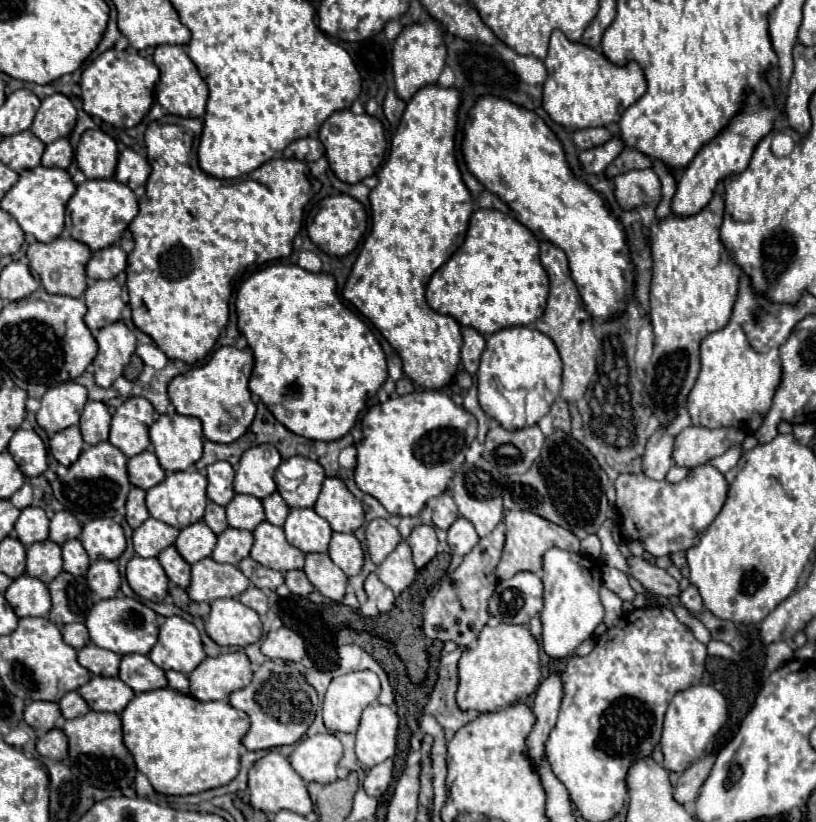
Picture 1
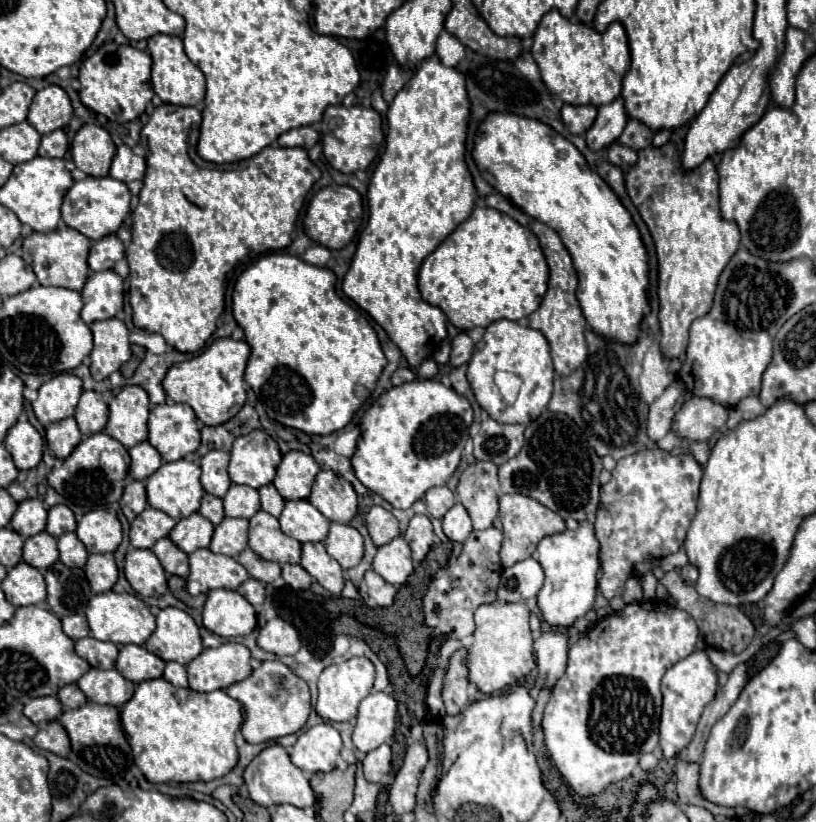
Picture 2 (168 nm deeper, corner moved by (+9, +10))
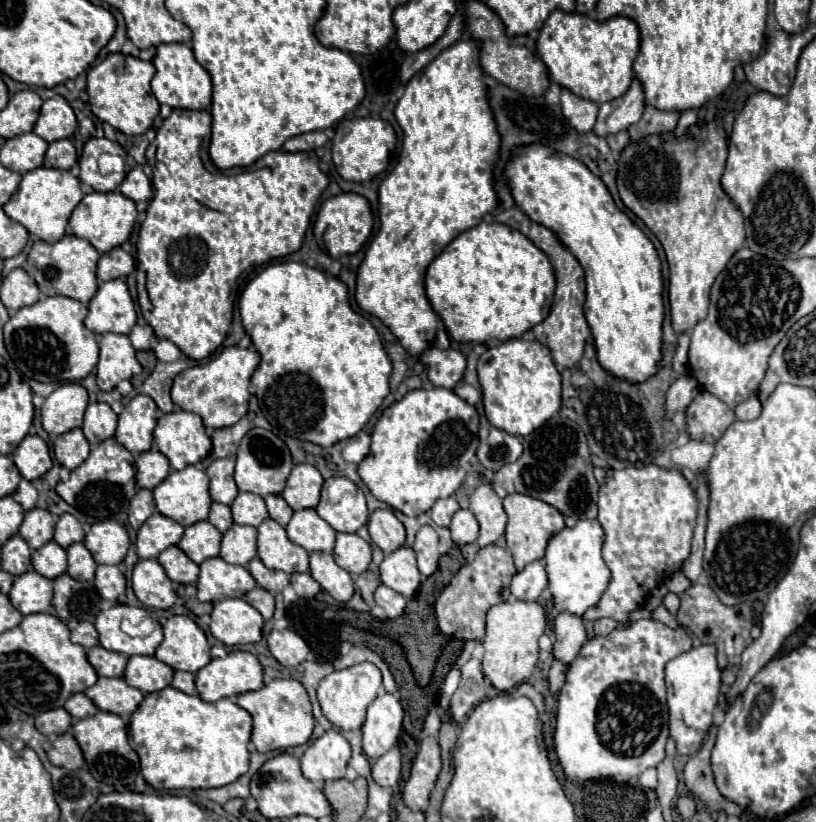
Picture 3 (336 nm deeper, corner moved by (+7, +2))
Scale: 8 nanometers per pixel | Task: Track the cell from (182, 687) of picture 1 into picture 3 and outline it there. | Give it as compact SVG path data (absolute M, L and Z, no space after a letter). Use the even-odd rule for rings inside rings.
M175 671L173 675L173 687L187 693L187 695L193 695L195 693L195 675L193 673L187 673L187 671Z

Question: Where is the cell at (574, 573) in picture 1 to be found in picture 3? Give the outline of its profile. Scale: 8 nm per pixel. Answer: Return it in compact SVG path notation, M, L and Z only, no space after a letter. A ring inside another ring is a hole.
M581 519L575 527L565 527L561 533L553 535L547 545L545 561L547 561L547 577L549 591L553 597L553 605L559 613L571 613L583 617L583 613L595 607L605 593L609 583L609 567L601 557L601 539L603 531L597 519Z

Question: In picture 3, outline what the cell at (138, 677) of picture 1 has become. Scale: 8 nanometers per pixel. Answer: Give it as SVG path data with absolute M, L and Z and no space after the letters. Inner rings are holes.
M135 655L129 657L127 667L125 667L125 681L127 685L143 691L143 693L153 693L161 691L171 685L173 681L173 669L155 657L149 655Z

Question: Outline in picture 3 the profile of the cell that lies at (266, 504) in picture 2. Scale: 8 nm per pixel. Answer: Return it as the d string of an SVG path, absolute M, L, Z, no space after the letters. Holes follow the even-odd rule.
M267 495L265 497L265 505L267 505L269 517L273 521L277 521L283 527L289 523L289 519L293 515L293 509L285 503L285 499L281 499L281 495Z

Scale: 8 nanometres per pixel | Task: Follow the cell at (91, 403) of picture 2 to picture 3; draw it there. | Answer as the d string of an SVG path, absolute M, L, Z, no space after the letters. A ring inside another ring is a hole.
M89 403L83 421L83 433L91 445L113 437L117 427L117 413L107 403Z

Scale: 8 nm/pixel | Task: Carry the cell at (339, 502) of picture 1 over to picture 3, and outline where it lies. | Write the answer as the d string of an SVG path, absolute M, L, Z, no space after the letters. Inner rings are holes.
M331 477L323 483L321 499L315 511L341 533L355 533L369 517L363 491L347 477Z

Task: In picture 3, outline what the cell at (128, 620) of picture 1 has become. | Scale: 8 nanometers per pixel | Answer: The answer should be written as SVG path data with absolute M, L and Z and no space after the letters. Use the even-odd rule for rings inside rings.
M115 603L97 615L95 627L99 631L101 647L105 647L107 651L129 655L129 657L131 655L153 655L163 639L161 625L155 621L155 629L147 637L131 637L121 631L121 621L129 615L129 611L135 611L135 607Z

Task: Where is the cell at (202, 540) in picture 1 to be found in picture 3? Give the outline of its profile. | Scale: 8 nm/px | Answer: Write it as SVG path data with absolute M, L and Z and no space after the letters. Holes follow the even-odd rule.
M199 521L199 523L185 529L185 533L183 533L181 541L177 543L177 547L191 561L195 561L199 565L205 559L219 555L221 533L209 521Z

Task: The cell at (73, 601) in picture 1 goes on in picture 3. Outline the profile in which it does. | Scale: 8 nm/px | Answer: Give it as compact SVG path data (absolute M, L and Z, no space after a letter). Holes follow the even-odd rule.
M67 573L53 579L53 605L57 617L65 623L95 621L101 597L91 583L81 583Z

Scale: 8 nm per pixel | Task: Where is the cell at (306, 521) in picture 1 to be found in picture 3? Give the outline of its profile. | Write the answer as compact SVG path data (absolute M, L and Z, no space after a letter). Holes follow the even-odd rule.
M303 509L293 513L293 519L285 529L287 537L309 553L331 553L335 547L335 529L327 521L323 521L315 509Z

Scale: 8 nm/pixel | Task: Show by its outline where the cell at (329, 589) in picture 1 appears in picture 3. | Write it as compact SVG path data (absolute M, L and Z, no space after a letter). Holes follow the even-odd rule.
M311 553L309 555L309 573L311 577L321 585L323 591L327 591L337 601L349 601L355 587L353 577L341 569L331 553Z

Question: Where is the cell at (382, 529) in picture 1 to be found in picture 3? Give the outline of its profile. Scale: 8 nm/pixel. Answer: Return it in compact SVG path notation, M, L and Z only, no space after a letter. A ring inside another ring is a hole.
M377 509L369 519L373 543L387 555L405 543L405 527L389 509Z

